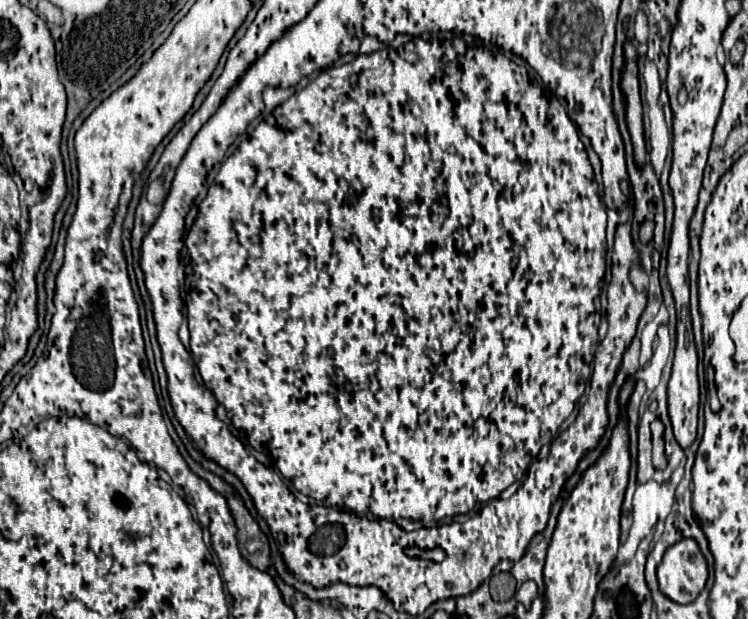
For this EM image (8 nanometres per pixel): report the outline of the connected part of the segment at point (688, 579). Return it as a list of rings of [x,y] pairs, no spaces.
[[[682,539],[666,549],[658,565],[660,591],[676,603],[692,603],[708,579],[706,559],[694,539]]]

